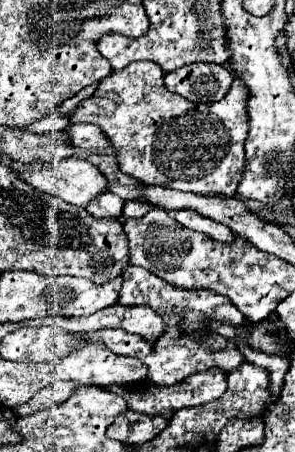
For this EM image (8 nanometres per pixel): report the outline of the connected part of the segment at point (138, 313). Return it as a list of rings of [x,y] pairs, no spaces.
[[[125,307],[125,311],[129,321],[129,327],[127,327],[129,333],[143,335],[145,339],[163,333],[165,329],[163,319],[151,307]]]

